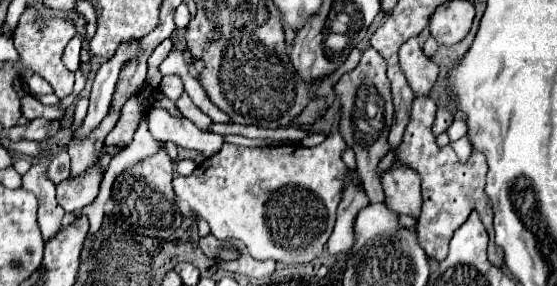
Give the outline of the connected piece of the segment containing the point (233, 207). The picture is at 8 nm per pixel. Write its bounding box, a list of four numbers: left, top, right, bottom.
[174,113,348,263]

